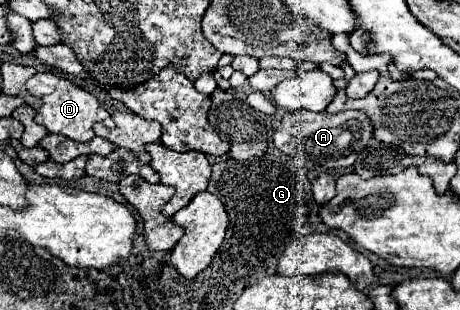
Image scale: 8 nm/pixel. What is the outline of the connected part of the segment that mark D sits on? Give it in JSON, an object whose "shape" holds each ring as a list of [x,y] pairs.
{"shape":[[[37,72],[27,82],[27,90],[33,96],[39,96],[43,100],[43,106],[35,116],[35,122],[43,124],[49,132],[63,134],[63,136],[67,136],[71,140],[77,140],[77,142],[89,142],[89,140],[95,138],[95,132],[93,132],[95,122],[99,122],[99,124],[103,124],[107,128],[113,128],[113,120],[111,120],[109,112],[101,106],[101,102],[91,92],[71,84],[65,78],[59,78],[55,74],[51,74],[51,72]]]}

